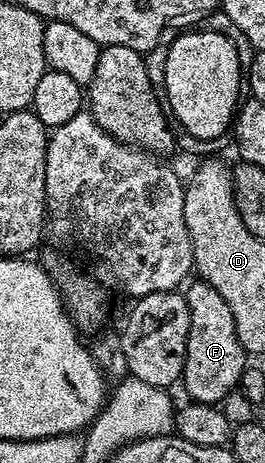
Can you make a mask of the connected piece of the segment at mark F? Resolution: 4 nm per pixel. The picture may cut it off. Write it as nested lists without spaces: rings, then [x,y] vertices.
[[[197,279],[195,283],[189,283],[184,292],[190,306],[190,334],[186,342],[182,385],[188,391],[189,401],[219,405],[228,394],[237,391],[246,367],[246,353],[242,342],[238,342],[234,314],[230,314],[226,298],[222,298],[222,294],[218,294],[218,290],[205,280]]]

